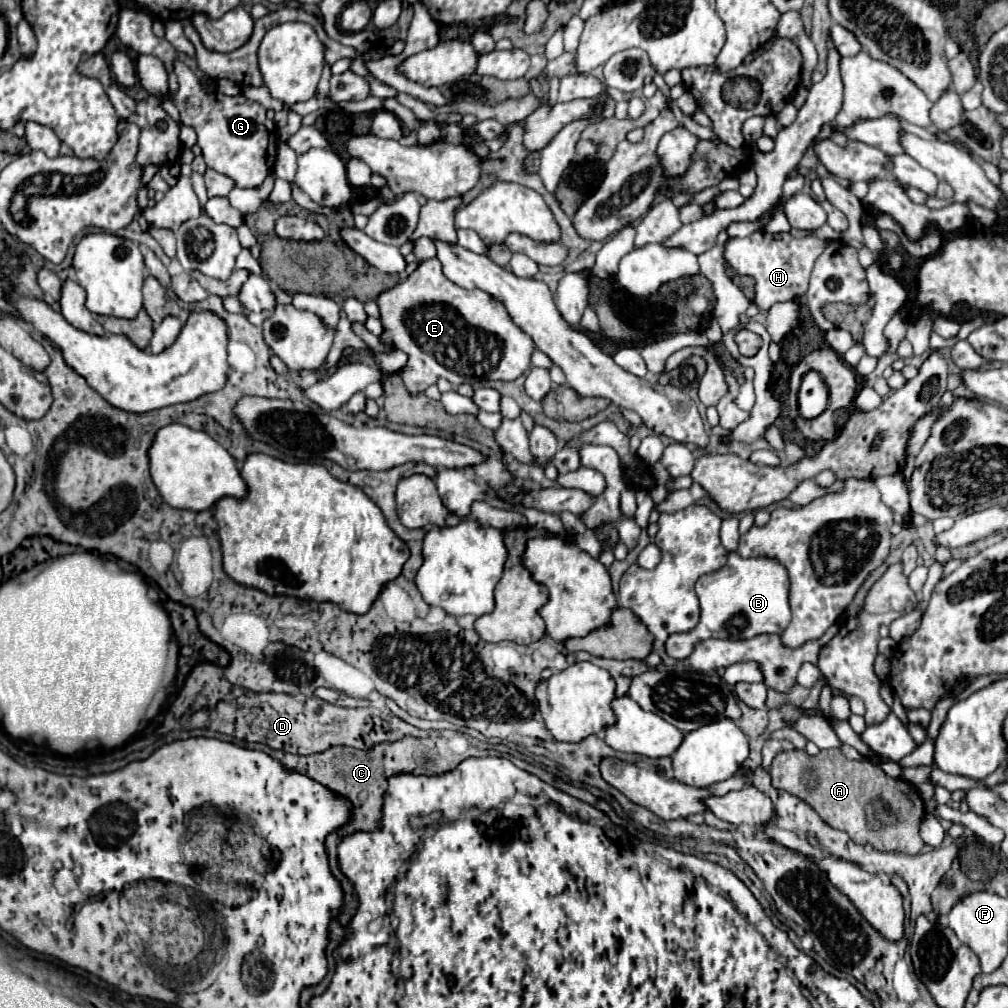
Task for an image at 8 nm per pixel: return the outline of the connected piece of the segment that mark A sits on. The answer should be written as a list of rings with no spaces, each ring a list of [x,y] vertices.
[[[795,749],[779,753],[769,773],[775,789],[787,791],[811,805],[829,827],[847,831],[857,845],[871,845],[877,851],[899,849],[905,855],[917,855],[925,845],[919,837],[925,807],[915,785],[887,777],[873,763],[847,759],[839,749],[823,749],[817,757]]]

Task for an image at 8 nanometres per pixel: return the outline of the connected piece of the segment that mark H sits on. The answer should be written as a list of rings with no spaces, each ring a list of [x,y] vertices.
[[[757,231],[743,239],[731,239],[727,243],[725,259],[737,269],[739,275],[749,275],[755,279],[755,303],[767,311],[779,301],[791,301],[805,293],[813,265],[825,247],[827,243],[817,237],[797,239],[791,233]]]

